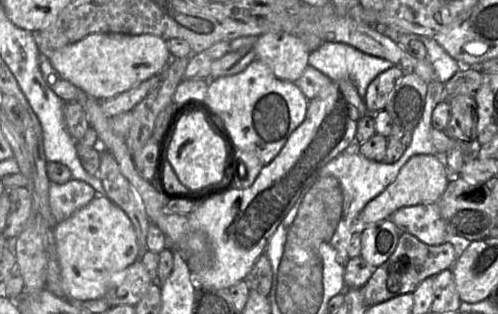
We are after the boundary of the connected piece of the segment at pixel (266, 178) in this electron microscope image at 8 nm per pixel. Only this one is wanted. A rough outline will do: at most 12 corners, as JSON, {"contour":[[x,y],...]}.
{"contour":[[352,81],[309,100],[249,188],[152,222],[176,246],[201,230],[196,289],[245,280],[311,177],[368,113]]}

